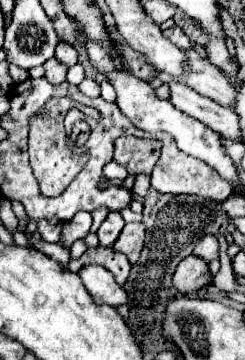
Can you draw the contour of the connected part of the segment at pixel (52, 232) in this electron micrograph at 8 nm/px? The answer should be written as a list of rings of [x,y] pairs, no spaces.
[[[38,221],[38,231],[48,243],[58,243],[62,239],[62,223],[60,221]]]

